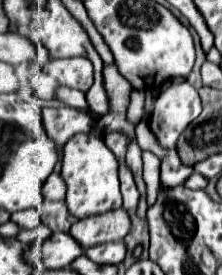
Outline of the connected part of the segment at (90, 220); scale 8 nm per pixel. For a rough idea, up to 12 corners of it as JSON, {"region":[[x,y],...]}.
{"region":[[124,208],[72,224],[70,236],[88,250],[120,242],[130,230]]}

